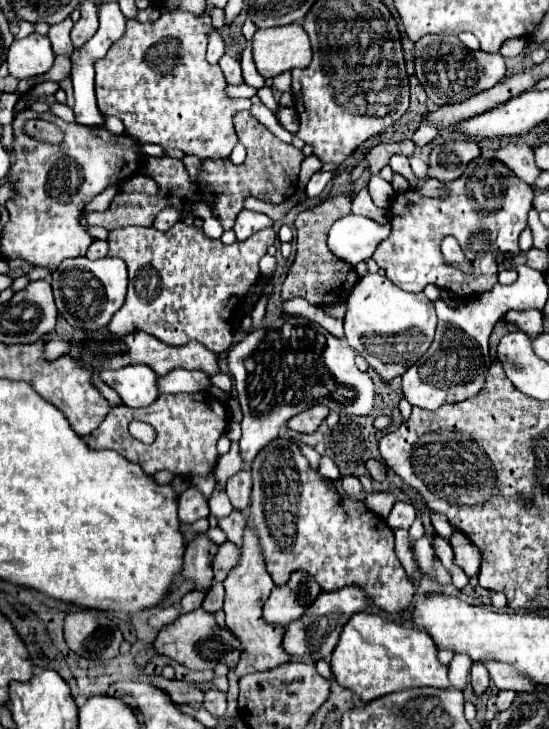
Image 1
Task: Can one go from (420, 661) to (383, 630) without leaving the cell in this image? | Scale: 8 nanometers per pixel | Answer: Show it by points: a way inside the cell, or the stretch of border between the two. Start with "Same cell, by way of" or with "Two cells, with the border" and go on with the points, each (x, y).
Same cell, by way of (401, 649)

